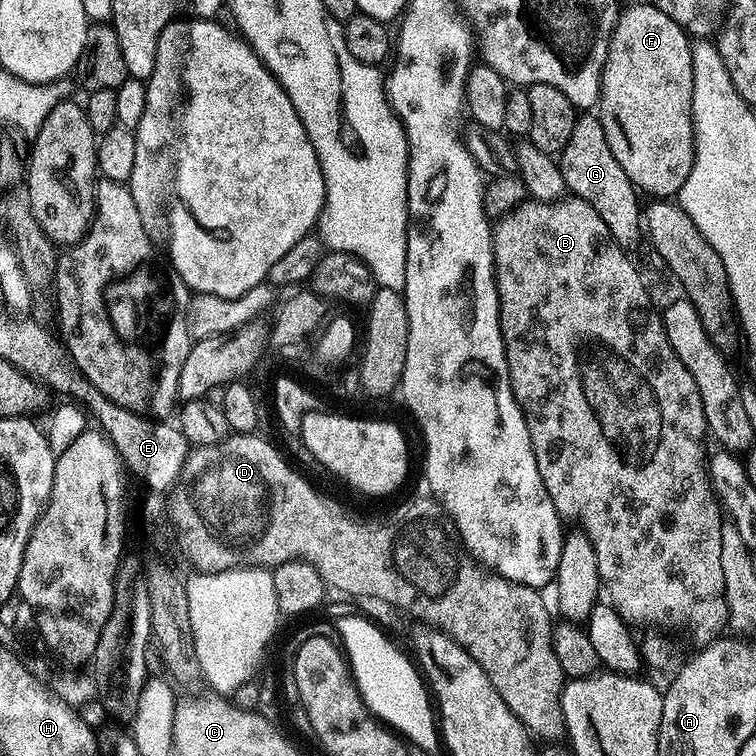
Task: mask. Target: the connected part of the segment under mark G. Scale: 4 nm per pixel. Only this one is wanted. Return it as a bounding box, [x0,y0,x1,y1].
[558,114,646,250]

